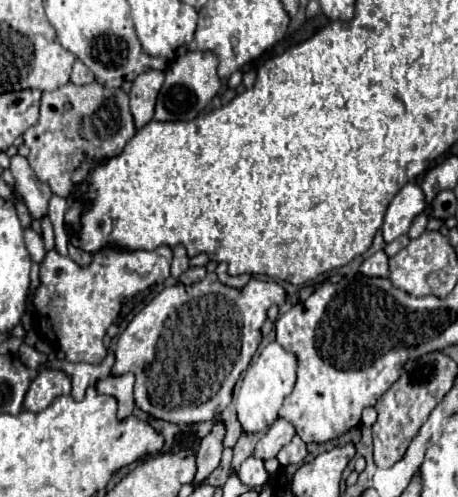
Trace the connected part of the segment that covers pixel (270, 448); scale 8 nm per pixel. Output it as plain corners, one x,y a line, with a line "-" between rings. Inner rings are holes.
284,419
274,421
270,431
256,443
254,457
258,457
258,459
276,457
276,453
294,437
294,433
296,431
294,431
294,427
288,421
284,421

